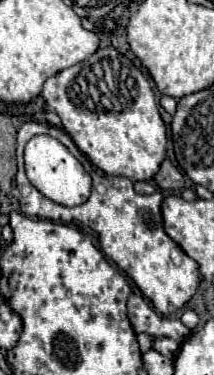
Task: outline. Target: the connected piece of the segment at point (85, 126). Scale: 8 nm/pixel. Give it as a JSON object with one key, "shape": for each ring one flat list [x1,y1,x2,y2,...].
{"shape":[[113,46,99,48,85,62,51,76,43,84,41,96,59,114,77,148,97,168,133,182,149,180,157,174,167,154,167,130,159,116,153,88,143,72]]}

